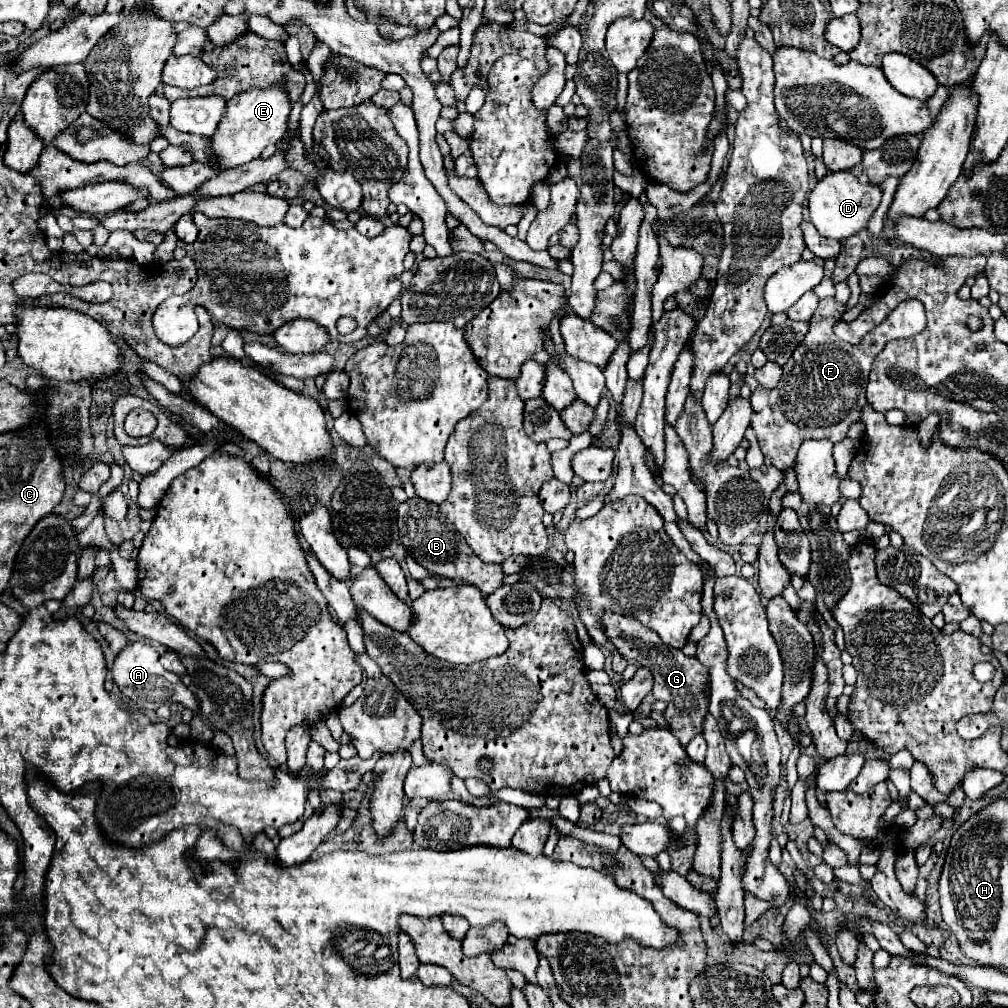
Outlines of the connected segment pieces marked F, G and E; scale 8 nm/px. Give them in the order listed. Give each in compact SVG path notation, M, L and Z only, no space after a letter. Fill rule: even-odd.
M835 297L819 299L819 307L809 321L809 331L793 357L783 365L783 377L779 387L763 389L757 387L751 395L751 427L757 435L761 451L777 469L789 469L795 461L797 449L807 439L829 439L839 443L845 439L851 423L859 421L865 399L865 383L873 359L883 351L891 339L913 337L925 327L925 309L917 299L899 303L897 309L873 331L865 335L861 345L841 343L833 333L833 323L847 311L845 303L837 303Z
M605 611L601 615L601 627L607 635L607 639L619 649L619 653L637 665L649 667L653 673L653 695L655 699L661 699L667 703L665 717L669 719L671 733L687 745L691 737L701 733L703 729L703 717L707 713L707 699L703 695L703 685L709 681L709 671L693 657L685 657L683 651L675 647L665 647L661 643L661 637L655 631L649 631L645 625L637 623L631 615L617 615L613 611Z
M269 87L269 89L249 89L233 99L227 101L227 113L225 119L221 119L217 131L211 139L211 151L217 171L225 171L229 167L237 167L243 163L249 163L253 159L259 159L261 151L277 143L285 131L287 131L287 117L289 117L291 105L287 99L287 93L281 87Z

